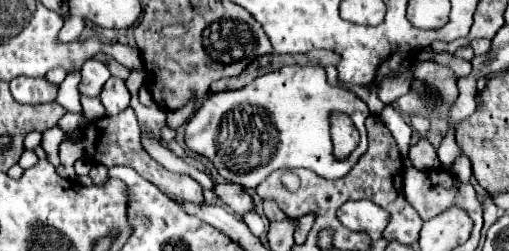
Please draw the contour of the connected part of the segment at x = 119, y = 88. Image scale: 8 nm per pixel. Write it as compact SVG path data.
M110 77L100 93L100 101L106 109L106 115L116 115L124 111L130 105L130 91L126 89L126 83L118 77Z

